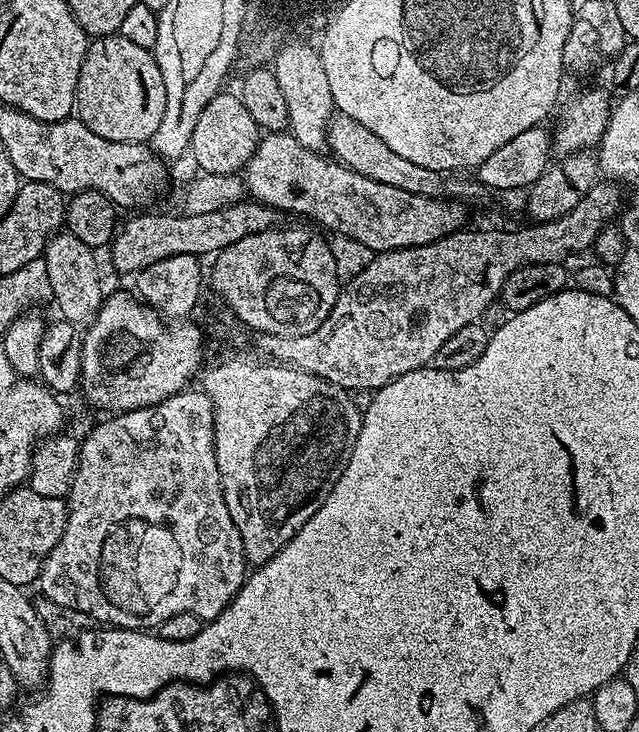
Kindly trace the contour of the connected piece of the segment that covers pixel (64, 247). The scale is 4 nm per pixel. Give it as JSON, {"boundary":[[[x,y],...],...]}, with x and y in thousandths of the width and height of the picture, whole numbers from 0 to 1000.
{"boundary":[[[95,314],[69,337],[67,354],[78,380],[80,408],[88,413],[92,430],[108,443],[136,445],[163,415],[166,395],[156,389],[156,366],[150,362],[152,346],[128,325]]]}

